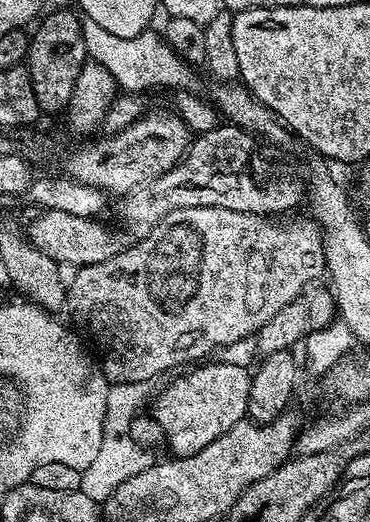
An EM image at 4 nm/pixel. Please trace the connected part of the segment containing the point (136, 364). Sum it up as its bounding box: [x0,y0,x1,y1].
[65,206,326,384]

